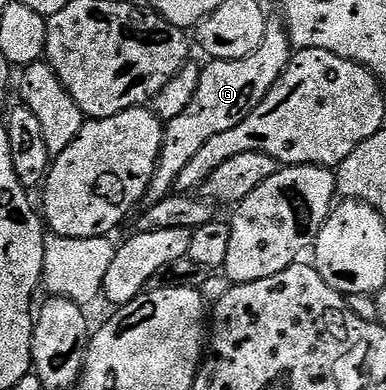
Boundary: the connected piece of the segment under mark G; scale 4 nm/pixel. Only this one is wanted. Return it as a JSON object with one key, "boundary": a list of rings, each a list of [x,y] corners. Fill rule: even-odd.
{"boundary":[[[268,23],[267,33],[261,46],[253,54],[240,60],[211,60],[202,65],[197,82],[197,94],[193,94],[193,102],[185,106],[185,114],[177,114],[177,118],[166,121],[163,130],[163,145],[159,151],[159,162],[142,203],[150,206],[161,202],[172,195],[177,174],[193,159],[193,154],[214,138],[217,134],[225,134],[225,130],[233,130],[237,122],[241,122],[269,94],[273,82],[287,68],[293,55],[291,38],[287,35],[282,23]]]}

